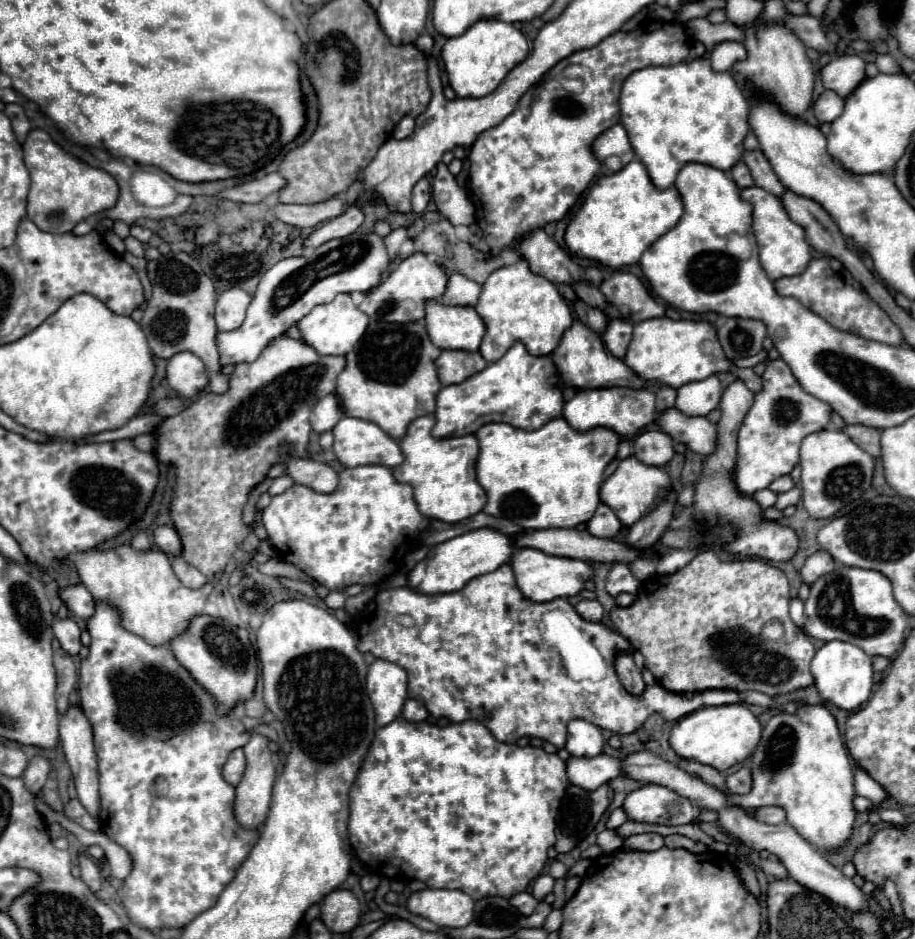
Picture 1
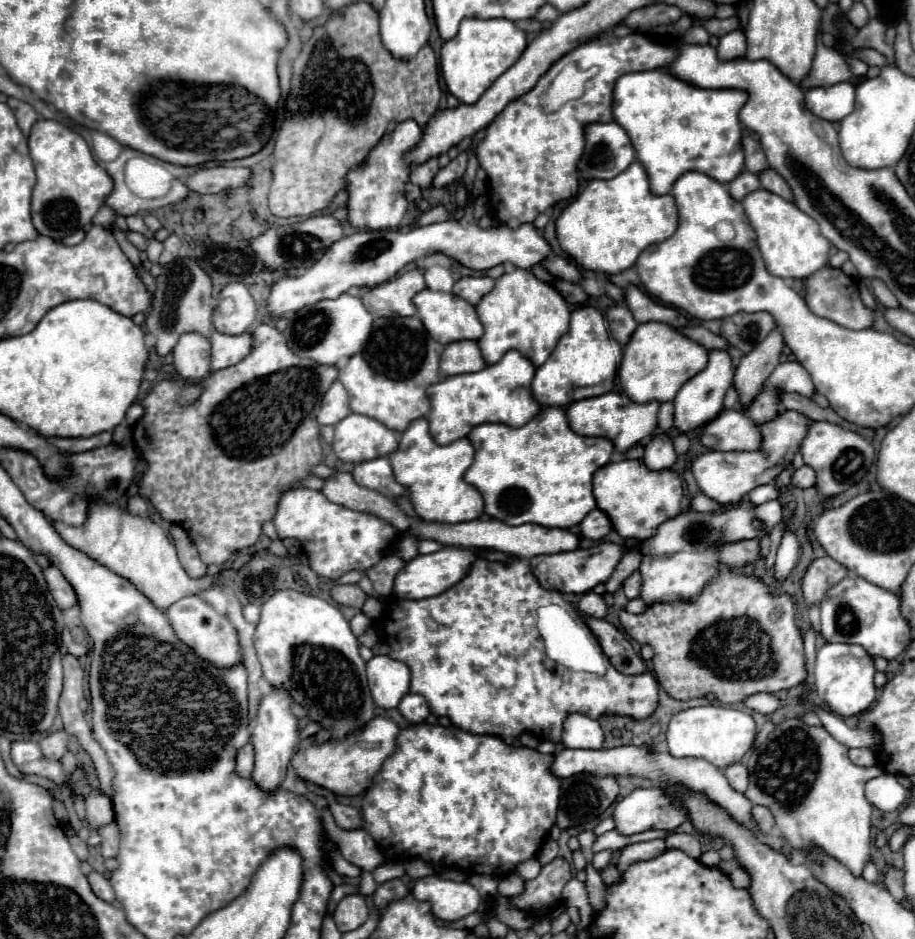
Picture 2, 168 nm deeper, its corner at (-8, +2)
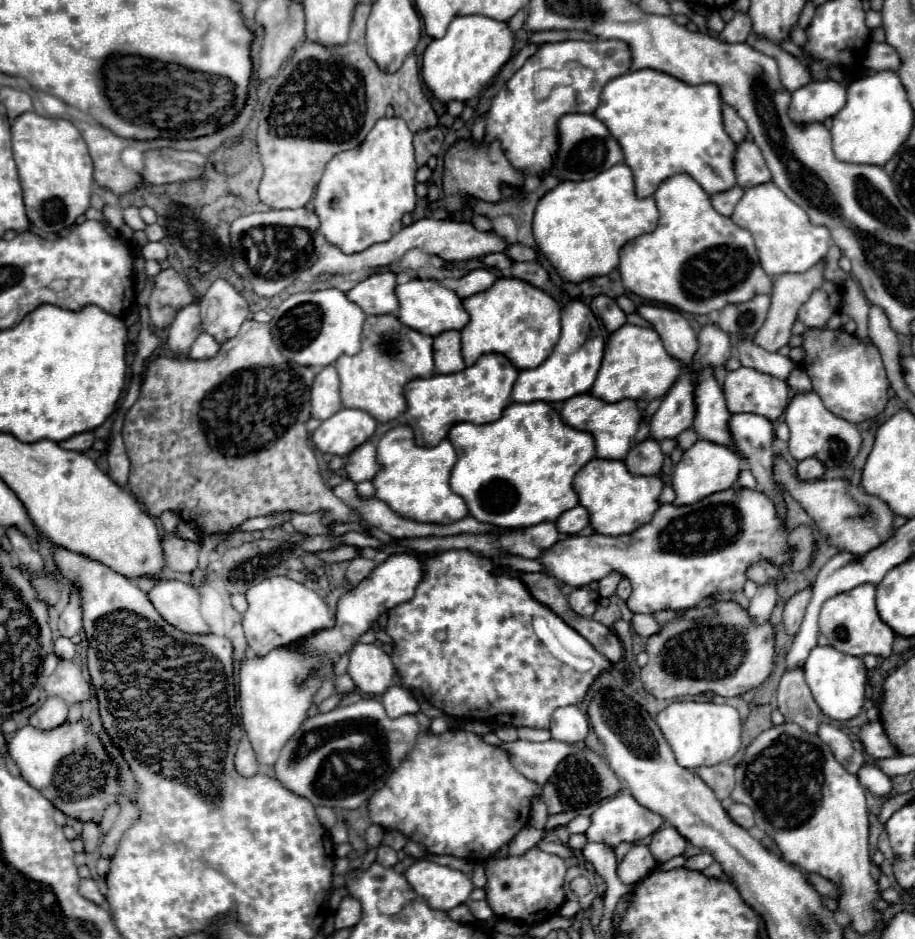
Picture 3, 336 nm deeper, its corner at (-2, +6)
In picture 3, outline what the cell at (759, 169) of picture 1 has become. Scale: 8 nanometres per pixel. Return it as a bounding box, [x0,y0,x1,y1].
[722,103,748,143]

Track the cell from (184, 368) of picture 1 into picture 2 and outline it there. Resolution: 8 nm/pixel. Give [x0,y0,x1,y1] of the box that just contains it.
[172,333,210,381]

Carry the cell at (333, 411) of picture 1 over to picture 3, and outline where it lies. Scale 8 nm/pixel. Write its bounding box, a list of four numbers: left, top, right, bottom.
[310,365,342,421]

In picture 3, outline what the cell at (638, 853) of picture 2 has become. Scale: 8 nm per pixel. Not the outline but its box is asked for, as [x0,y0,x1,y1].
[618,843,656,885]

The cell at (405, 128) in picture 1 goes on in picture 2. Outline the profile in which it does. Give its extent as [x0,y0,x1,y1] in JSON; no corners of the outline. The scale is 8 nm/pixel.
[348,119,422,231]

